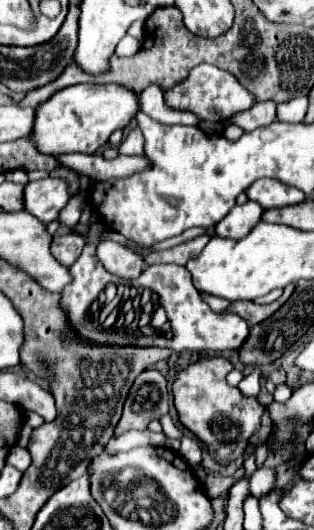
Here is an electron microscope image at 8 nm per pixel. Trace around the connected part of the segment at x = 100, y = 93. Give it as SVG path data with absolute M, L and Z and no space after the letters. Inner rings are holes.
M74 84L58 90L52 98L38 104L30 140L42 154L94 154L108 142L110 134L116 128L124 128L130 124L136 110L136 94L118 84Z

